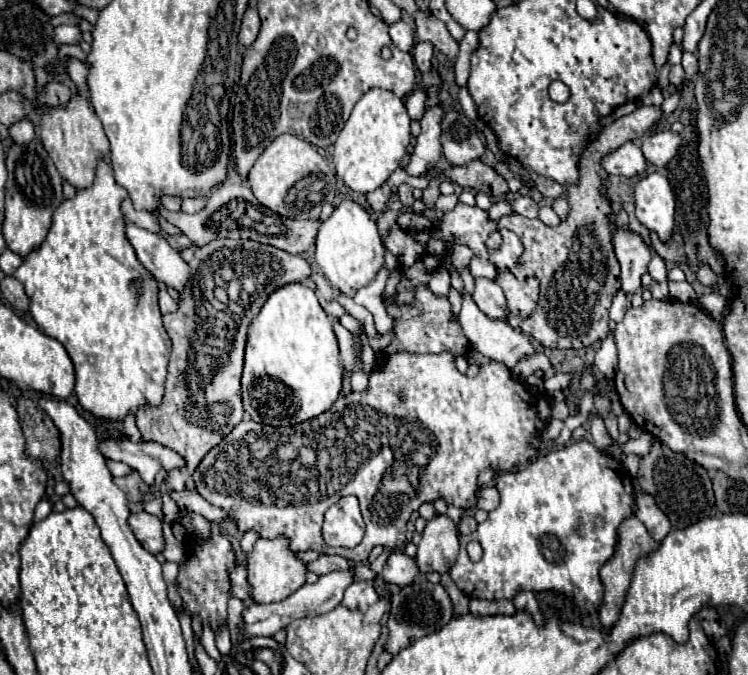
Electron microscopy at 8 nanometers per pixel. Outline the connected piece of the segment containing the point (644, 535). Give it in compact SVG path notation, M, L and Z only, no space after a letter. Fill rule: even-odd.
M633 514L629 518L625 518L621 522L621 526L617 528L617 546L615 546L615 554L611 560L607 560L601 570L599 570L599 576L601 576L601 582L605 586L605 594L603 594L603 600L601 600L601 608L599 608L599 616L601 616L601 624L605 628L613 626L613 622L617 620L617 614L625 602L625 592L629 588L629 578L631 578L631 572L633 572L633 566L637 562L637 558L641 558L641 554L645 554L645 550L653 550L657 542L649 536L649 532L645 530L645 526L639 522L639 518Z

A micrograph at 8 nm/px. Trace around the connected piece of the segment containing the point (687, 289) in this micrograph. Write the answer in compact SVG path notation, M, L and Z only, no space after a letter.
M669 282L669 290L671 290L671 298L679 300L679 302L697 302L695 290L691 288L691 284L677 284L677 282Z

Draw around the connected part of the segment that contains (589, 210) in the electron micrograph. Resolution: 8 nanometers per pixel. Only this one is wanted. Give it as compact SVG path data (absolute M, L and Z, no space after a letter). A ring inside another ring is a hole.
M641 106L633 114L603 126L589 138L579 158L579 182L567 190L571 212L557 226L545 226L541 220L529 220L517 214L503 216L501 226L509 228L523 242L523 254L511 268L513 274L535 274L541 282L541 294L537 310L521 324L525 336L535 338L545 348L587 348L601 342L609 334L609 306L615 292L621 288L619 262L611 246L611 222L609 222L609 200L603 192L599 160L617 146L637 140L647 134L653 124L661 118L657 106ZM589 238L589 248L587 248Z

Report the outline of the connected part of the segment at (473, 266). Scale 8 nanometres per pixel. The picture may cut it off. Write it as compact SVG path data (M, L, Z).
M473 256L469 268L474 278L495 278L495 276L497 276L497 270L495 270L495 266L493 266L489 260L483 260L478 256Z

